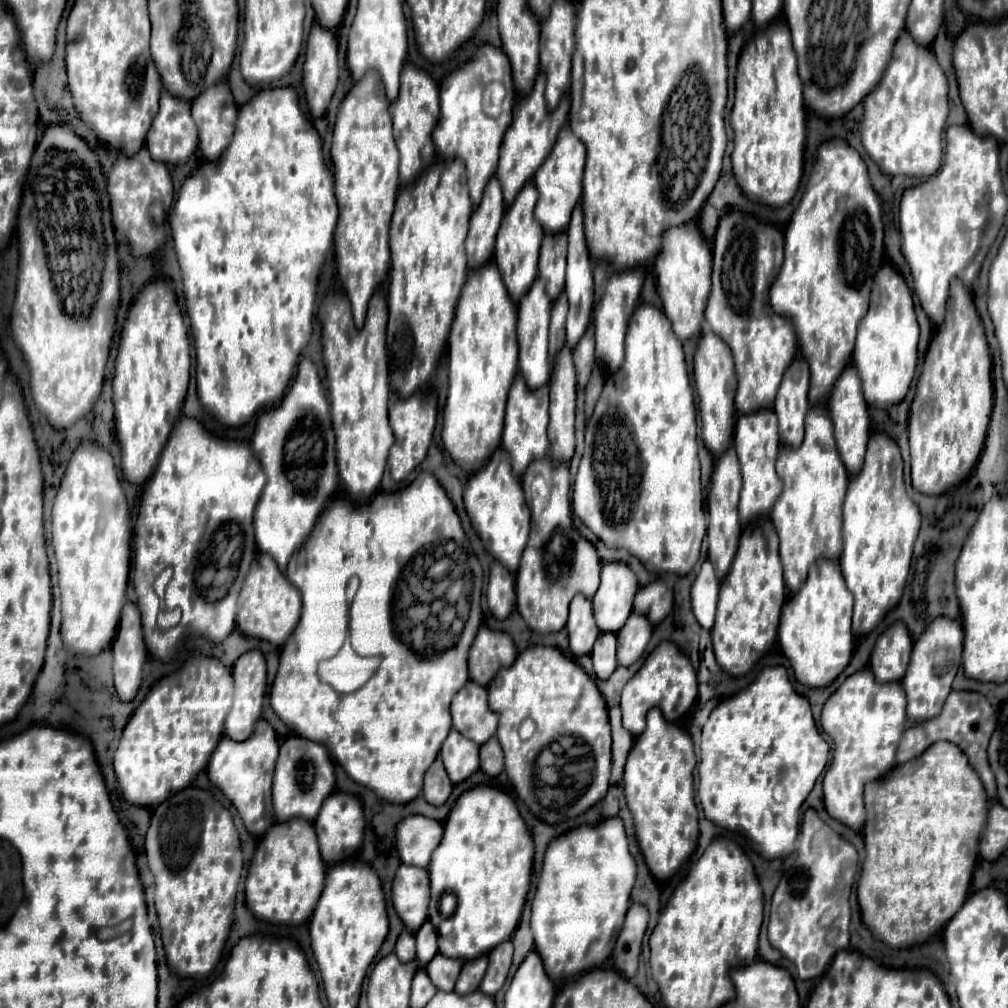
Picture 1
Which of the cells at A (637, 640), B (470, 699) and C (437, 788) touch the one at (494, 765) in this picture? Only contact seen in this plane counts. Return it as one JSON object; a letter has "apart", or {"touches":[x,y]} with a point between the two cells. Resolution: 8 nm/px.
{"A":"apart","B":{"touches":[487,741]},"C":"apart"}

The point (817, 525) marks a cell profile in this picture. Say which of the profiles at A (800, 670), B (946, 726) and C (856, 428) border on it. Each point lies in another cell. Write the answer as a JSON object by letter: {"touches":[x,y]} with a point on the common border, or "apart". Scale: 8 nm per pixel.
{"A":{"touches":[809,571]},"B":"apart","C":{"touches":[835,442]}}

